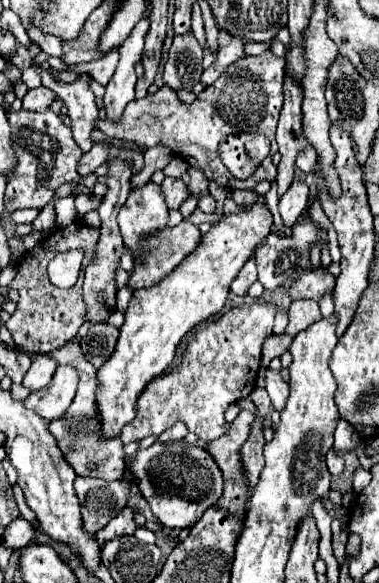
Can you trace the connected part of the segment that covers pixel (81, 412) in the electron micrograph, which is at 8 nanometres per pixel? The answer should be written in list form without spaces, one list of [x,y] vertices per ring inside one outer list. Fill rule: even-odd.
[[[75,336],[63,348],[59,348],[57,352],[51,352],[49,356],[53,356],[58,365],[73,366],[79,374],[79,390],[77,390],[73,404],[69,406],[69,412],[61,420],[55,420],[53,424],[49,424],[49,432],[55,436],[63,456],[73,466],[77,476],[95,476],[95,478],[103,478],[103,480],[121,478],[125,474],[125,452],[123,452],[121,440],[119,438],[105,440],[105,444],[101,444],[101,440],[97,440],[97,422],[93,422],[93,420],[97,420],[97,408],[95,408],[95,388],[97,388],[95,372],[97,370],[93,368],[93,364],[89,364],[85,360],[85,356],[79,348],[79,338]]]

